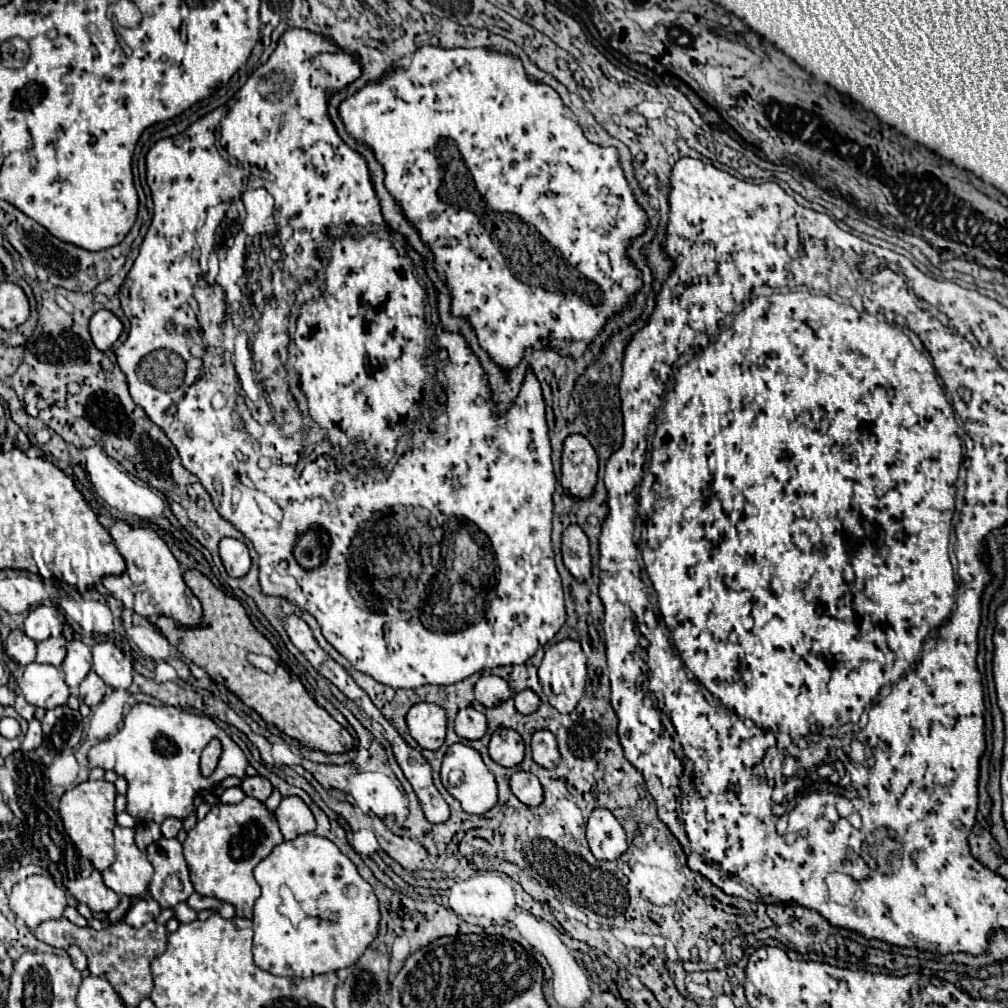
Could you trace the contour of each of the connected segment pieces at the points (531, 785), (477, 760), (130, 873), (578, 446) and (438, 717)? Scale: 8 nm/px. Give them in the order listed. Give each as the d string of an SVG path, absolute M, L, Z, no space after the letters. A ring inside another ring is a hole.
M515 771L511 777L511 789L515 797L527 807L537 807L543 801L543 789L537 775L527 771Z
M455 743L447 749L447 753L443 757L443 765L441 765L441 781L443 781L445 789L461 803L465 813L481 815L481 813L489 811L491 807L495 807L495 803L497 803L495 777L485 767L481 755L473 747L467 747L463 743Z
M115 827L115 863L103 873L103 881L117 895L139 897L147 893L153 867L135 843L135 827Z
M569 435L563 443L563 477L561 485L575 499L591 497L597 483L599 459L583 435Z
M417 703L407 713L407 725L415 741L425 749L439 749L447 735L447 715L435 703Z

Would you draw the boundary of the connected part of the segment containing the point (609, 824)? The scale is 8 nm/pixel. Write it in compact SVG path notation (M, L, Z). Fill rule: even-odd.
M595 809L587 821L587 841L597 859L619 859L627 851L627 837L621 823L609 809Z

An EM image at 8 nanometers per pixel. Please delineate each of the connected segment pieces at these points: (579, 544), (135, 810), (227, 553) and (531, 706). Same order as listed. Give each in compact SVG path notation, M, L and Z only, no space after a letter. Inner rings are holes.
M569 525L563 533L563 563L577 581L591 577L591 553L589 539L579 525Z
M135 703L123 719L123 727L115 735L95 743L89 749L89 767L111 769L125 777L127 813L139 823L155 821L161 825L167 817L189 817L193 813L193 797L197 791L209 789L213 783L221 783L231 775L243 779L247 757L241 747L205 715L195 715L169 705L155 707L147 703ZM211 739L221 741L223 753L211 777L203 777L199 769L199 757Z
M223 539L219 543L219 553L221 553L221 561L223 561L229 577L239 579L239 577L247 575L247 571L251 567L251 557L249 557L245 543L241 543L237 539Z
M523 689L521 693L515 695L515 709L521 713L521 715L529 715L533 711L537 711L539 707L539 697L537 693L533 693L531 689Z

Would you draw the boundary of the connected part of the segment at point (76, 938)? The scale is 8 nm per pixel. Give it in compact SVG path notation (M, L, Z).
M63 917L63 919L55 919L55 921L43 921L33 931L33 935L39 941L43 941L51 947L57 947L57 949L67 949L69 945L81 947L81 951L89 959L89 971L93 975L107 979L113 985L113 989L121 995L125 1005L129 1005L129 1007L137 1007L141 999L149 997L149 993L153 989L149 963L151 963L151 959L161 955L167 947L167 929L165 929L165 925L159 925L157 921L149 921L141 929L133 929L127 923L119 921L119 923L111 923L109 927L101 929L101 931L95 931L91 927L77 927Z

